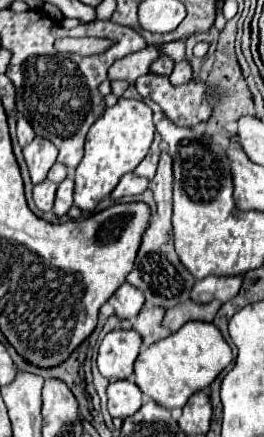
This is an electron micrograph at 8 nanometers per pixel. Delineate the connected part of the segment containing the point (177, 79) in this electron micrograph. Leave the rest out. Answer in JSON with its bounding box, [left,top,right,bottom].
[169,59,193,85]

